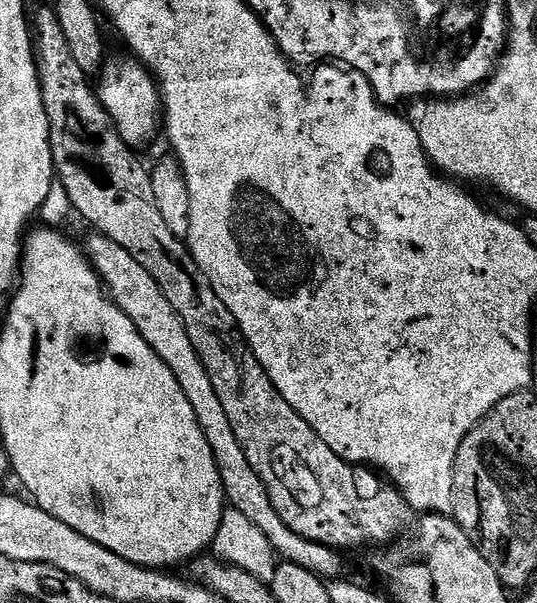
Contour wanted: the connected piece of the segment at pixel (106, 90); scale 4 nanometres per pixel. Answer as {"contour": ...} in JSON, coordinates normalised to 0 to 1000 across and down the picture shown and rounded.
{"contour":[[[205,96],[184,119],[177,149],[190,177],[209,197],[210,209],[225,222],[227,234],[240,244],[263,247],[263,242],[296,217],[296,206],[304,197],[300,154],[281,119],[253,96],[238,96]]]}

